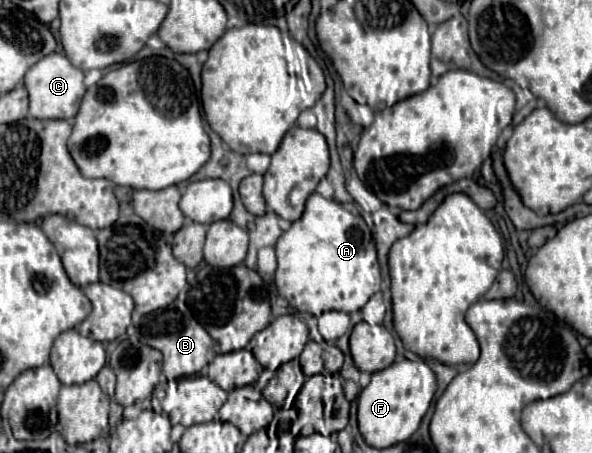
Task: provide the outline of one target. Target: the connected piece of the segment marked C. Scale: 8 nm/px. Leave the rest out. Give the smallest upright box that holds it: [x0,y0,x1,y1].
[24,53,86,119]

